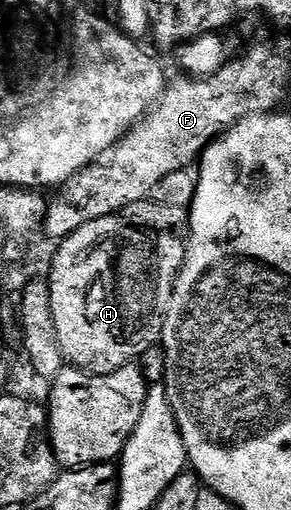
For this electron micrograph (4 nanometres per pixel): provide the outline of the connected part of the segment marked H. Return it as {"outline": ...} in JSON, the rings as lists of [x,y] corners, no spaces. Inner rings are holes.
{"outline":[[[147,198],[80,226],[59,243],[48,279],[52,322],[67,365],[91,376],[112,376],[161,341],[176,278],[186,257],[187,232],[187,209],[160,205]]]}

